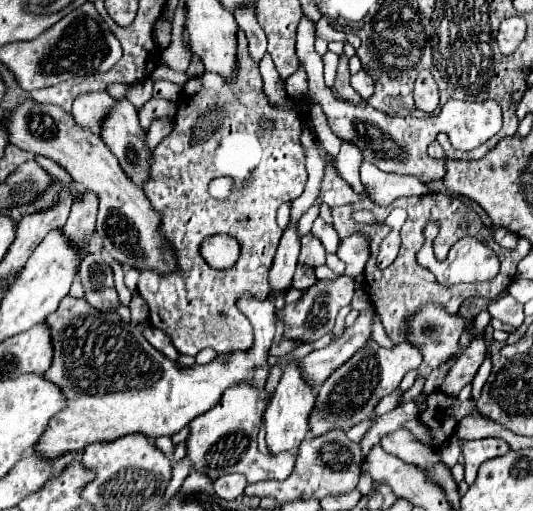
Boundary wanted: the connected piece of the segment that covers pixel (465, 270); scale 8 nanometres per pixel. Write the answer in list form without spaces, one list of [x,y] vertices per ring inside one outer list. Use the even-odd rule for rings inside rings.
[[[428,222],[426,228],[424,228],[424,238],[426,238],[426,244],[417,253],[418,263],[425,268],[428,268],[436,277],[437,281],[444,286],[454,286],[454,284],[462,284],[462,282],[484,282],[484,280],[490,280],[498,274],[500,270],[500,262],[498,262],[498,256],[494,254],[494,250],[490,250],[486,244],[482,244],[478,238],[474,236],[466,236],[466,238],[460,238],[448,258],[444,261],[436,259],[433,253],[434,238],[438,236],[438,230],[440,226],[436,222]]]

